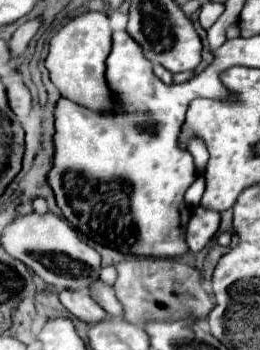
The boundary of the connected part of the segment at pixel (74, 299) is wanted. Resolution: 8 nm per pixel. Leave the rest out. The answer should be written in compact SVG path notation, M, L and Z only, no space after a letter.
M61 291L59 301L73 317L89 325L107 319L107 313L91 299L87 291Z

